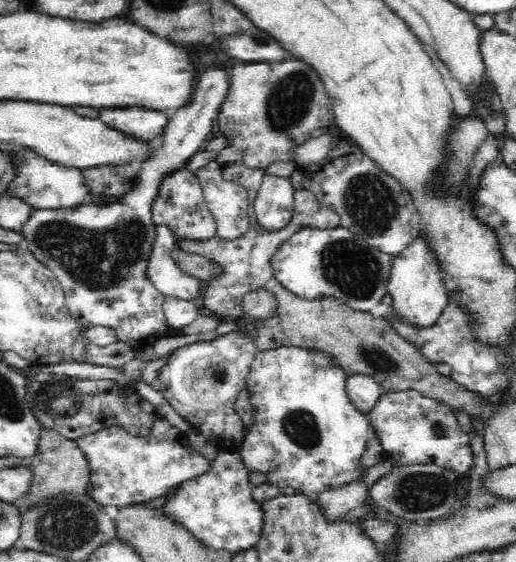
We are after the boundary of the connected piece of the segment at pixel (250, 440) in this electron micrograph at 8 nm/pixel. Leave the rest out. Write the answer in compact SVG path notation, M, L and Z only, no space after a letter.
M278 346L272 350L256 353L254 360L251 362L251 371L247 378L247 387L250 389L250 412L251 422L246 426L245 436L238 446L238 451L243 458L246 468L249 470L258 470L265 476L270 484L277 484L284 491L295 491L302 494L311 494L316 496L318 492L330 488L330 486L344 486L344 482L350 482L354 476L360 472L360 459L367 441L370 439L370 424L366 414L358 410L351 404L350 398L346 391L346 374L331 354L316 350L306 346Z

